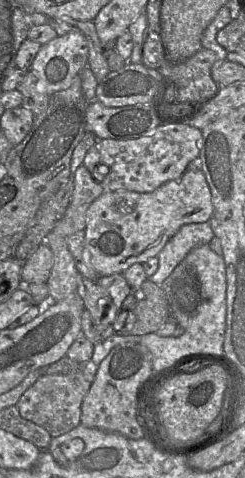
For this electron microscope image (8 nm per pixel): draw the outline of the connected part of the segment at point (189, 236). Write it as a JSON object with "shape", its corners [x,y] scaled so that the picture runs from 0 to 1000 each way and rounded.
{"shape":[[[857,460],[747,471],[645,531],[649,559],[608,584],[661,596],[788,519],[853,510],[873,496]]]}

